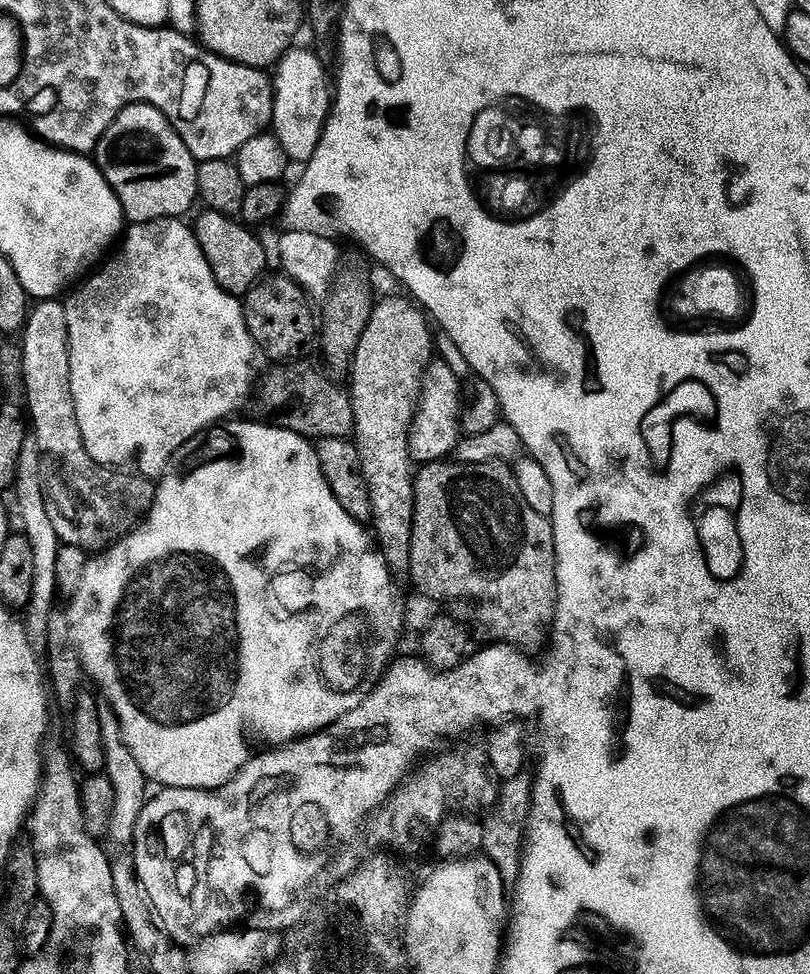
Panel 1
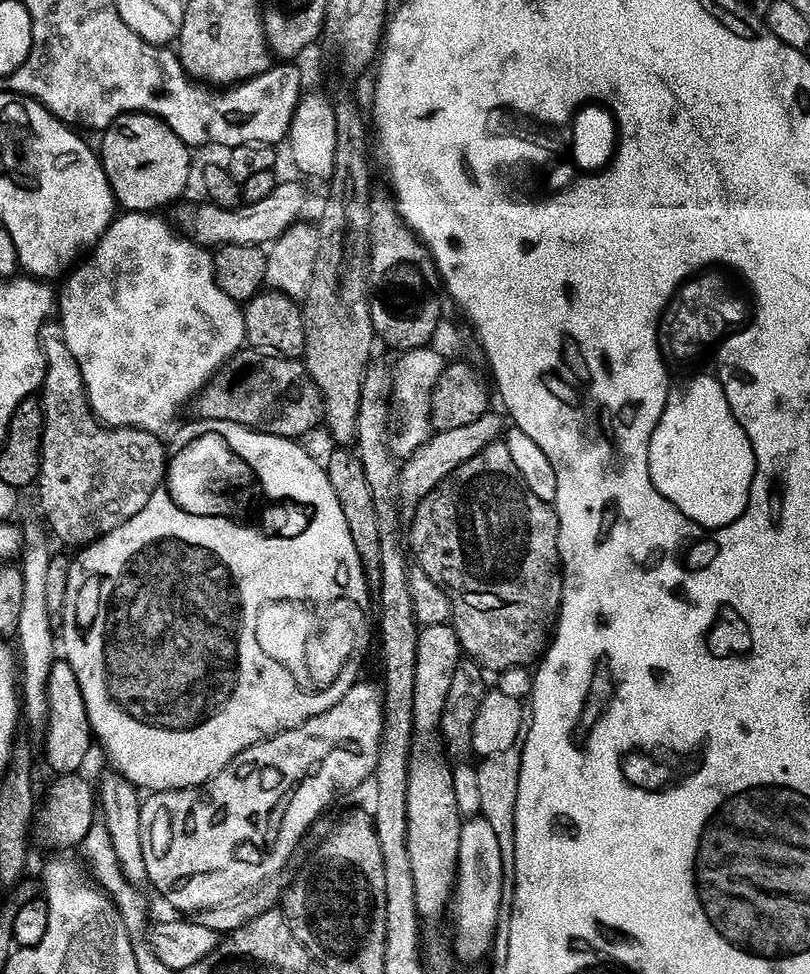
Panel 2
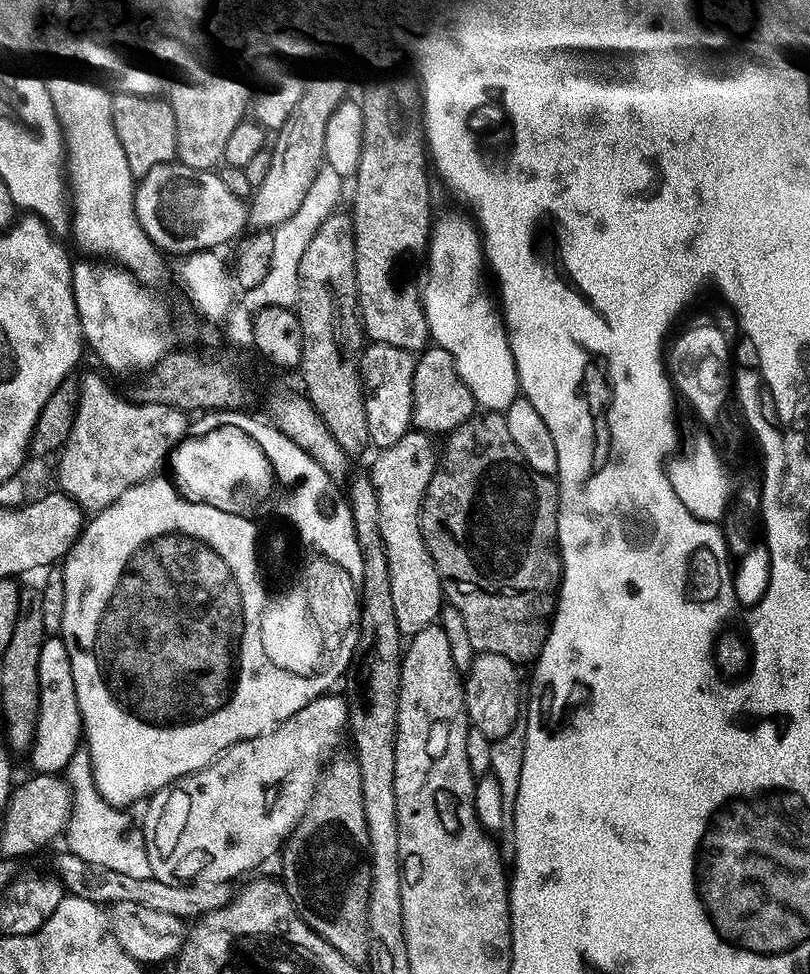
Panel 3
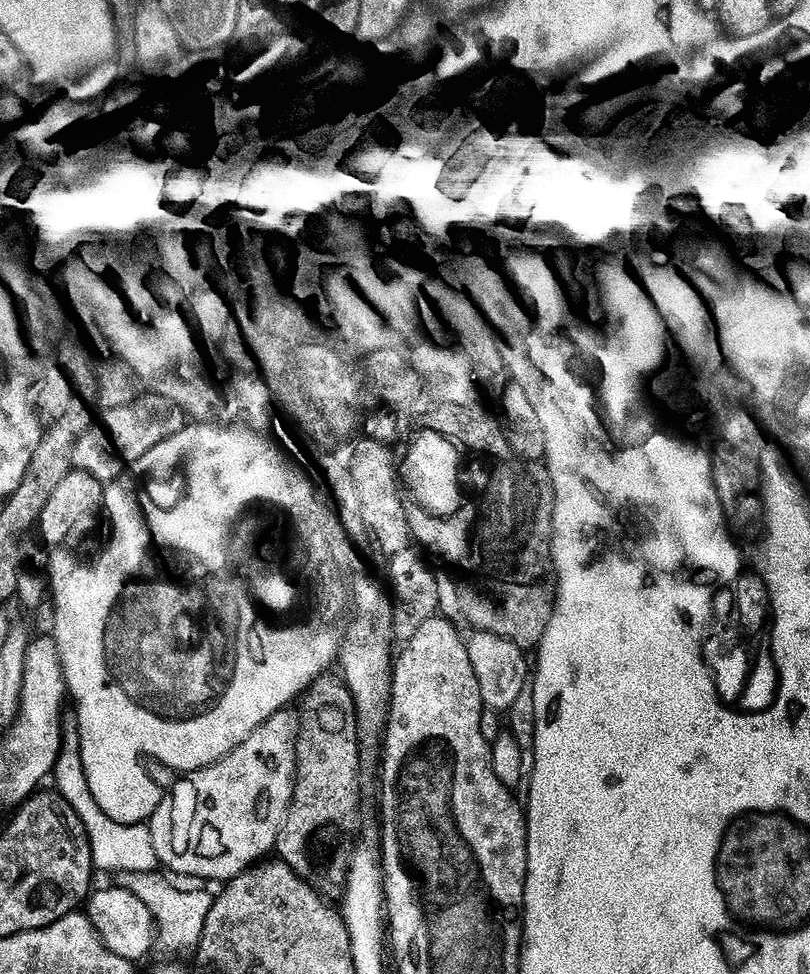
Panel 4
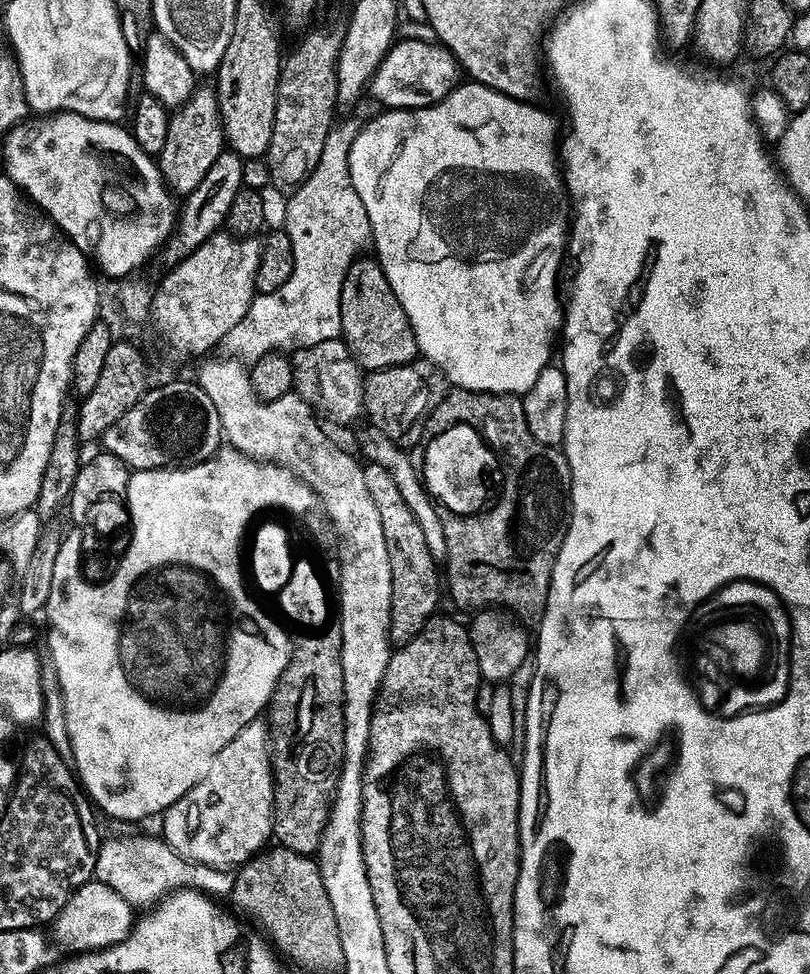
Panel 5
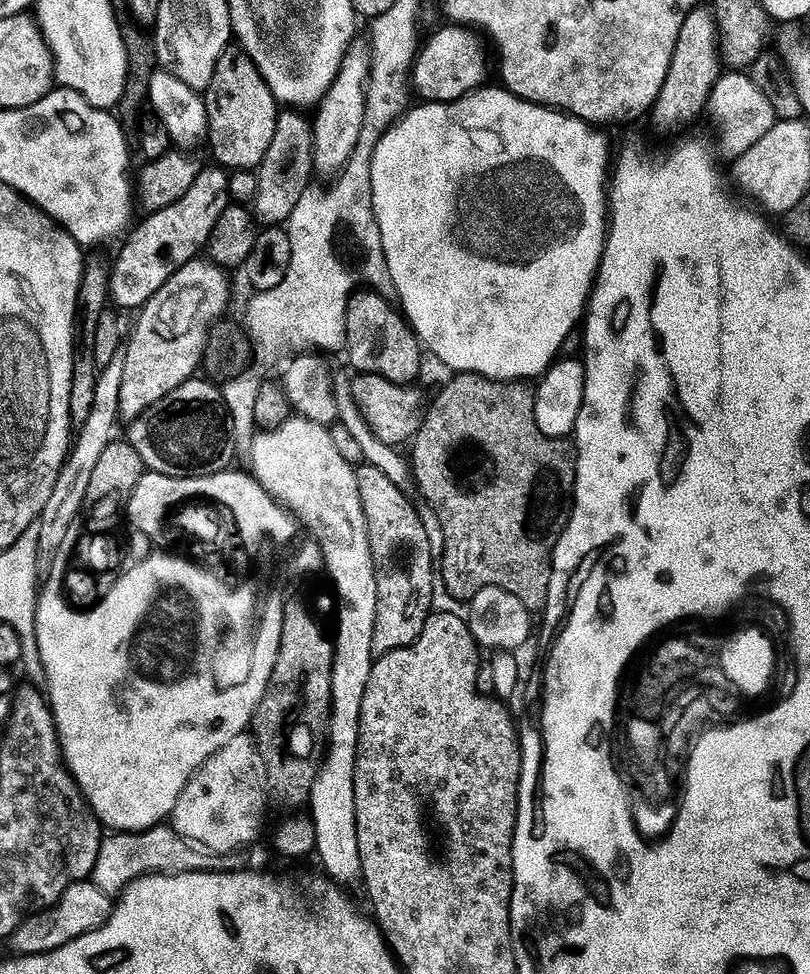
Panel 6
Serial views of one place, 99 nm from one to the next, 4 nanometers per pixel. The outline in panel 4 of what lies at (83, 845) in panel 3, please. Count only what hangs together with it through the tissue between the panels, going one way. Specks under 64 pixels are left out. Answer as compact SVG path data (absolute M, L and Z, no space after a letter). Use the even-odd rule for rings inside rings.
M71 706L61 709L59 754L50 774L55 791L64 797L74 812L78 814L78 818L86 830L92 863L99 871L102 869L114 870L114 872L150 872L157 869L159 860L154 854L153 839L150 838L147 825L142 822L138 824L117 822L102 811L94 801L94 796L90 794L81 760L77 714L75 708Z

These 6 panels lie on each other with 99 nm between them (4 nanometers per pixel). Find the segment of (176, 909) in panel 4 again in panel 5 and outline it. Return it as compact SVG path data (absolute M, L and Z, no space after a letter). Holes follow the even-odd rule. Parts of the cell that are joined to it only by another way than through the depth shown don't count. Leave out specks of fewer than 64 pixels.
M159 835L105 839L96 849L94 879L110 886L110 890L117 894L122 894L122 898L126 898L126 902L136 910L151 909L165 896L171 896L181 888L191 888L194 892L203 892L213 898L228 898L236 881L231 871L182 858Z

